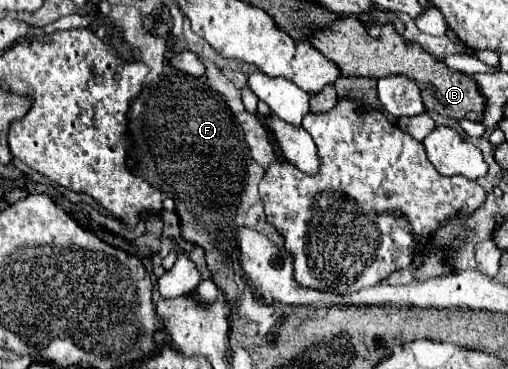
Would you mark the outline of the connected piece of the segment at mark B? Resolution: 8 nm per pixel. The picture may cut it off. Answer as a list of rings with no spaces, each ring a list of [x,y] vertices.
[[[343,17],[339,19],[339,23],[333,23],[331,27],[327,27],[327,31],[319,31],[319,35],[315,35],[315,47],[327,59],[339,65],[341,75],[363,75],[363,77],[375,77],[375,79],[387,77],[387,75],[407,75],[421,89],[421,97],[427,111],[435,111],[455,121],[483,119],[487,99],[483,99],[483,93],[479,93],[479,85],[475,83],[475,79],[447,67],[443,59],[433,57],[419,43],[407,41],[389,23],[381,27],[379,37],[371,37],[369,29],[363,25],[359,17]]]

